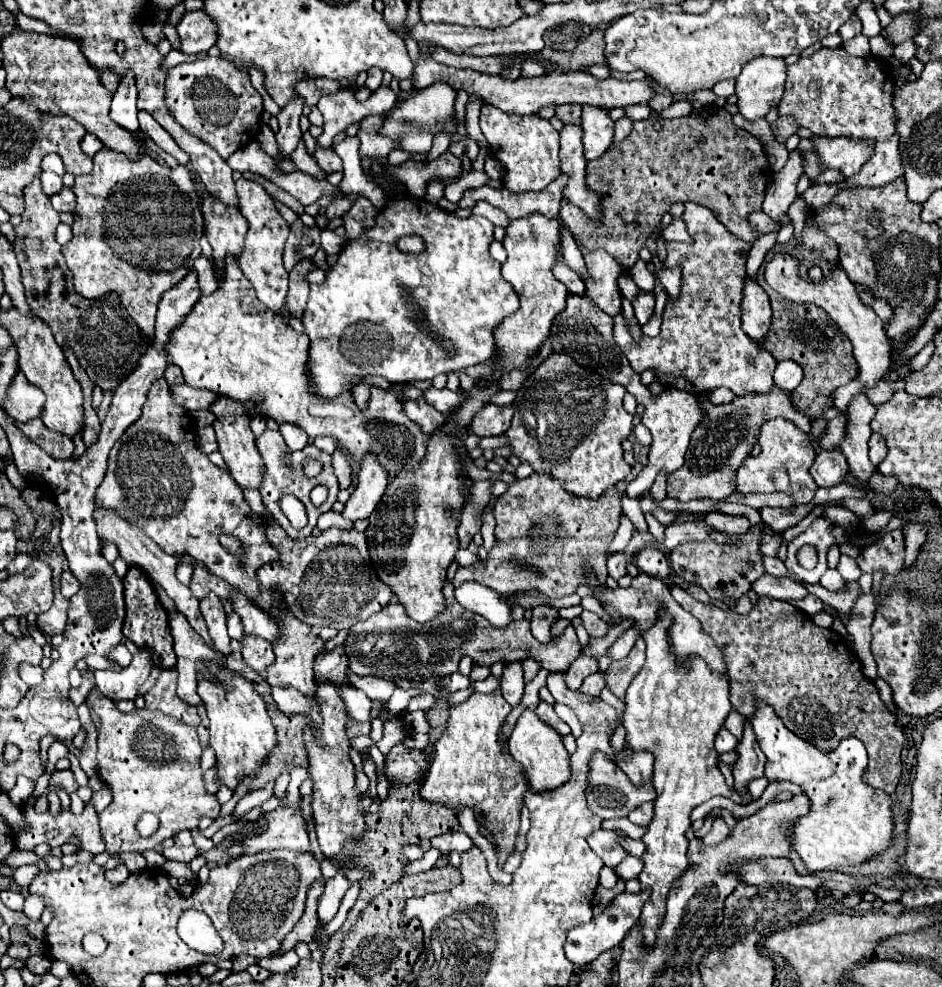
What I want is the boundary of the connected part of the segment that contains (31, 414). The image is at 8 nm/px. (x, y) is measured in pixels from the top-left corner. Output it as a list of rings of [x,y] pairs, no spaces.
[[[18,371],[10,383],[10,393],[6,393],[4,409],[16,421],[30,421],[40,417],[44,401],[44,393],[38,387],[30,385],[30,381],[26,381],[26,377]]]

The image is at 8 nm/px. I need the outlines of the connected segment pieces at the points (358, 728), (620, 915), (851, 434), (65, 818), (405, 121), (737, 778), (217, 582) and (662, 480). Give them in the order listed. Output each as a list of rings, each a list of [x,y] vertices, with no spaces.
[[[348,721],[348,725],[346,725],[346,733],[348,733],[348,737],[352,739],[352,737],[356,737],[356,735],[368,735],[370,733],[370,723],[360,723],[360,721]]]
[[[640,891],[636,894],[621,893],[616,896],[610,907],[604,909],[602,915],[598,917],[592,917],[590,923],[586,925],[578,925],[574,929],[568,931],[568,937],[566,937],[566,957],[574,963],[574,965],[586,965],[590,961],[594,961],[600,953],[608,951],[608,949],[614,949],[622,943],[622,939],[626,937],[626,933],[636,925],[638,917],[640,917],[640,911],[650,896],[649,891]]]
[[[854,397],[850,403],[846,415],[848,415],[848,429],[846,429],[846,441],[842,441],[840,449],[848,461],[848,473],[856,477],[860,483],[866,483],[874,473],[876,467],[868,459],[868,439],[872,435],[870,421],[876,413],[876,407],[864,397]]]
[[[34,797],[28,799],[26,803],[28,807],[24,807],[24,815],[26,815],[26,821],[30,825],[30,831],[24,831],[24,833],[18,833],[14,835],[14,845],[18,849],[28,849],[32,851],[38,843],[48,843],[50,847],[58,847],[66,841],[70,841],[72,835],[80,837],[82,841],[82,847],[88,849],[90,853],[102,853],[104,851],[104,841],[102,841],[102,835],[100,835],[100,827],[98,827],[98,813],[94,811],[92,803],[88,803],[82,811],[82,815],[72,815],[70,811],[62,811],[58,817],[52,817],[50,812],[38,813],[34,811]]]
[[[436,83],[436,85],[430,85],[426,89],[420,89],[414,97],[406,99],[404,103],[400,103],[396,109],[390,111],[390,115],[386,117],[384,127],[382,127],[380,133],[400,139],[402,141],[400,143],[402,151],[428,153],[430,147],[432,147],[434,133],[438,133],[442,129],[454,131],[454,127],[456,127],[454,99],[456,99],[456,91],[446,83]]]
[[[748,723],[744,725],[744,737],[738,743],[736,751],[738,751],[738,761],[732,765],[734,789],[738,793],[748,795],[748,783],[764,775],[764,763],[766,763],[766,757],[760,751],[756,737],[752,733],[752,727]]]
[[[196,561],[192,581],[190,581],[190,591],[194,593],[196,599],[204,599],[208,593],[216,593],[220,599],[232,601],[232,591],[238,589],[234,589],[234,585],[222,581],[220,577],[214,577],[200,561]]]
[[[660,473],[660,475],[656,477],[656,481],[654,481],[652,489],[650,489],[650,497],[652,497],[656,503],[662,501],[662,499],[666,499],[666,475],[664,475],[664,473]]]

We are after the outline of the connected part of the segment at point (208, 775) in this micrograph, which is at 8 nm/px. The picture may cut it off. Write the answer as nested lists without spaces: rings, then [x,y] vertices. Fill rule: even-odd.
[[[211,768],[204,772],[204,782],[208,793],[215,794],[219,790],[220,780],[216,768]]]

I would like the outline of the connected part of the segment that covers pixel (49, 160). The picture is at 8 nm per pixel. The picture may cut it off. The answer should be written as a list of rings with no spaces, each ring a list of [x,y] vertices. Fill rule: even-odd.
[[[46,155],[44,161],[42,161],[42,169],[44,171],[54,171],[56,175],[64,175],[64,165],[62,165],[62,159],[58,155]]]

